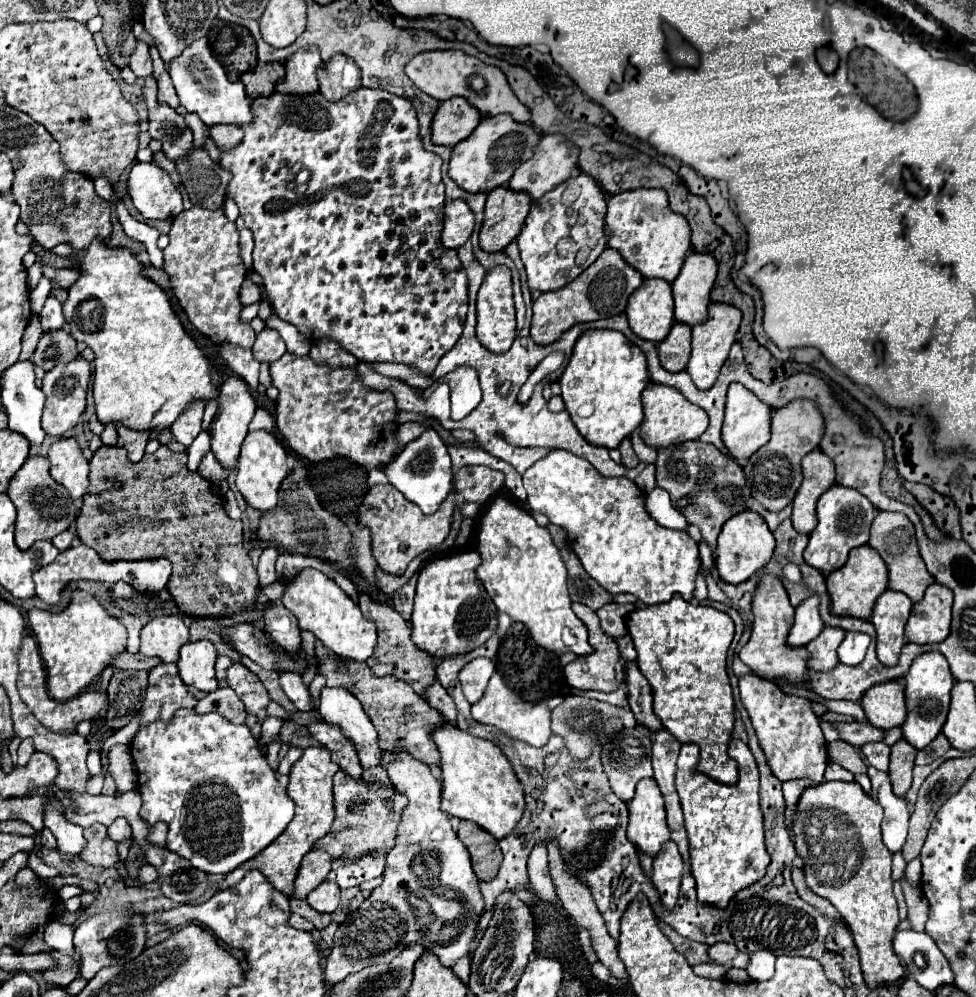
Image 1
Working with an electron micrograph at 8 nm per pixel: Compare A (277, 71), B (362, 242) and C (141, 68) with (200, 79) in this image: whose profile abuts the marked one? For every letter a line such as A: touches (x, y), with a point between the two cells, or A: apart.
A: touches (245, 89)
B: touches (252, 115)
C: apart

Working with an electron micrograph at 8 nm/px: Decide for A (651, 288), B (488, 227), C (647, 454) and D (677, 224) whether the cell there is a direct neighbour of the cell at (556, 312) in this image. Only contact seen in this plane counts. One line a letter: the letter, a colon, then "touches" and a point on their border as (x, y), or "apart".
A: touches (630, 295)
B: apart
C: apart
D: touches (626, 262)

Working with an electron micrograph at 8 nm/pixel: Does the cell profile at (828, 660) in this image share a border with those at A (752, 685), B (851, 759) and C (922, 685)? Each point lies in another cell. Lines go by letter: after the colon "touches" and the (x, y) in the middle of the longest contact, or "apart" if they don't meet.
A: apart
B: apart
C: apart

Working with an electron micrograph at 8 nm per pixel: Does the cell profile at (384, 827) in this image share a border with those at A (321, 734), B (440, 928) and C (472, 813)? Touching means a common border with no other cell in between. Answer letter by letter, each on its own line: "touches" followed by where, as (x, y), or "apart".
A: touches (350, 775)
B: touches (400, 816)
C: apart

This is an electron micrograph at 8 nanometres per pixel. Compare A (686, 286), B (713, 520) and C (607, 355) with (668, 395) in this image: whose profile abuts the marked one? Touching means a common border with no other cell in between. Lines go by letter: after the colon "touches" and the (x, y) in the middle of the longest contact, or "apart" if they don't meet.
A: apart
B: touches (678, 444)
C: touches (642, 407)

